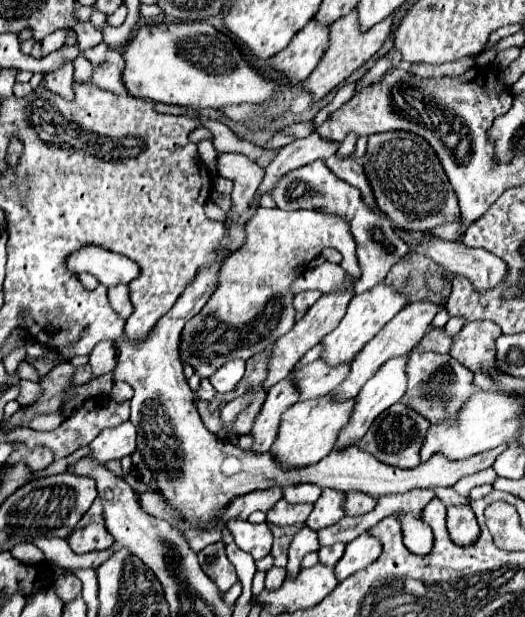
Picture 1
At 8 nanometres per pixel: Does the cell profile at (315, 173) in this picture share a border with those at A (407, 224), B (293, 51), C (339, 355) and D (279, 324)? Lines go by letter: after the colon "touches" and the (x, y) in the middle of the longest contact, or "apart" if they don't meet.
A: touches (390, 222)
B: apart
C: touches (371, 287)
D: touches (337, 214)

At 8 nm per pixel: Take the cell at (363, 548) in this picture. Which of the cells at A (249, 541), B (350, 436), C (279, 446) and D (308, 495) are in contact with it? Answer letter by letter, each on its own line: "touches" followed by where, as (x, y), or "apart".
A: apart
B: apart
C: apart
D: apart

